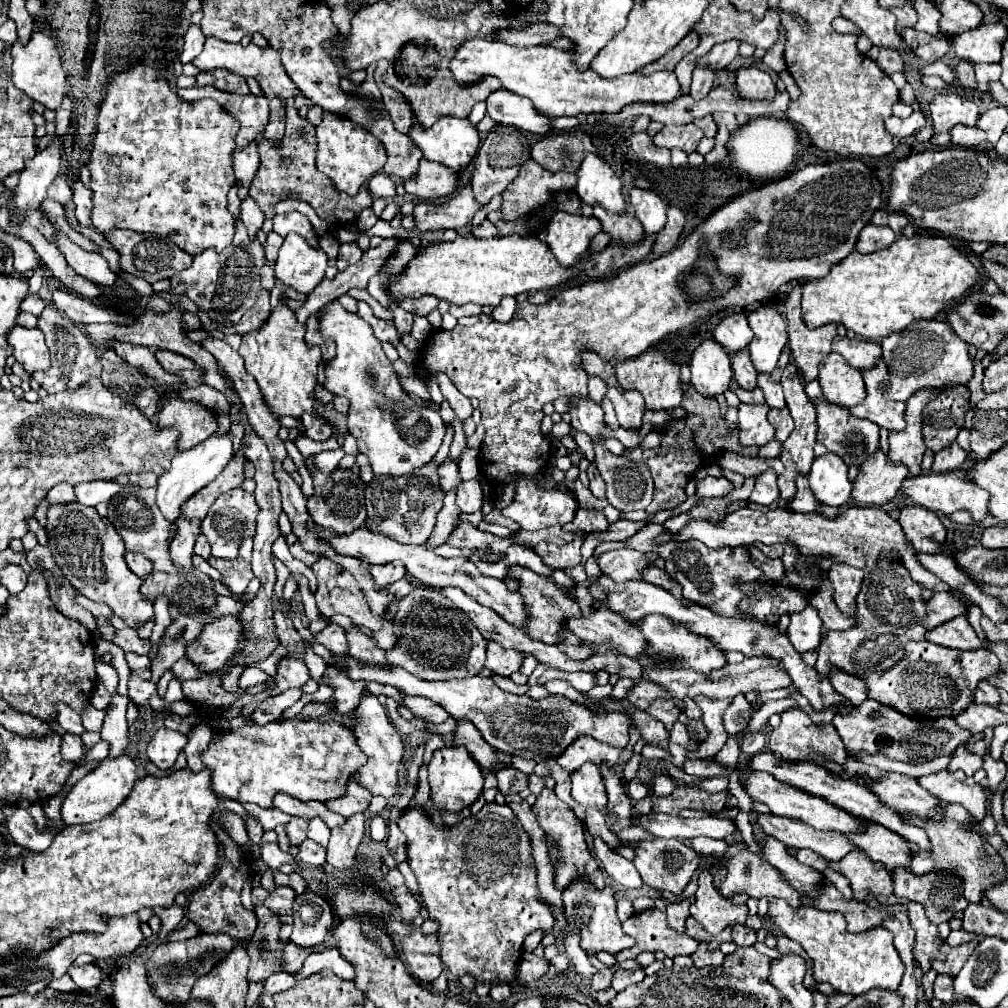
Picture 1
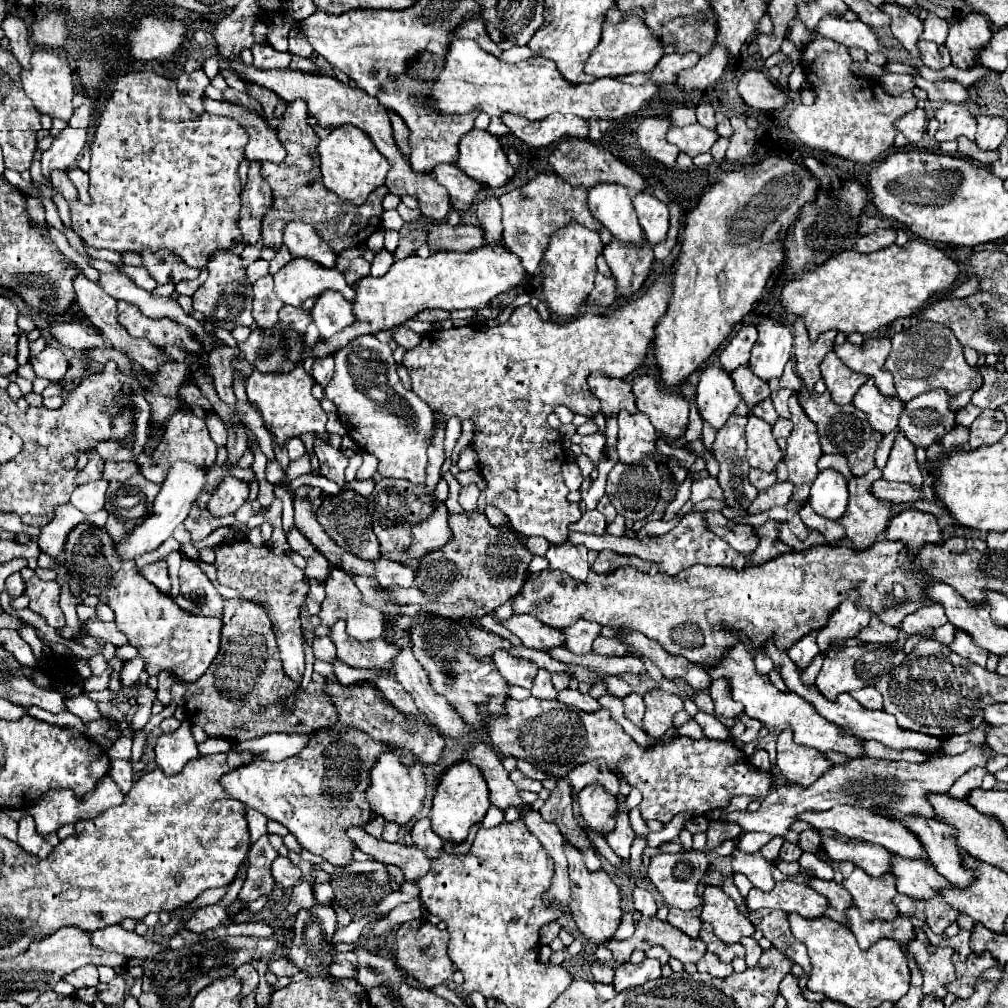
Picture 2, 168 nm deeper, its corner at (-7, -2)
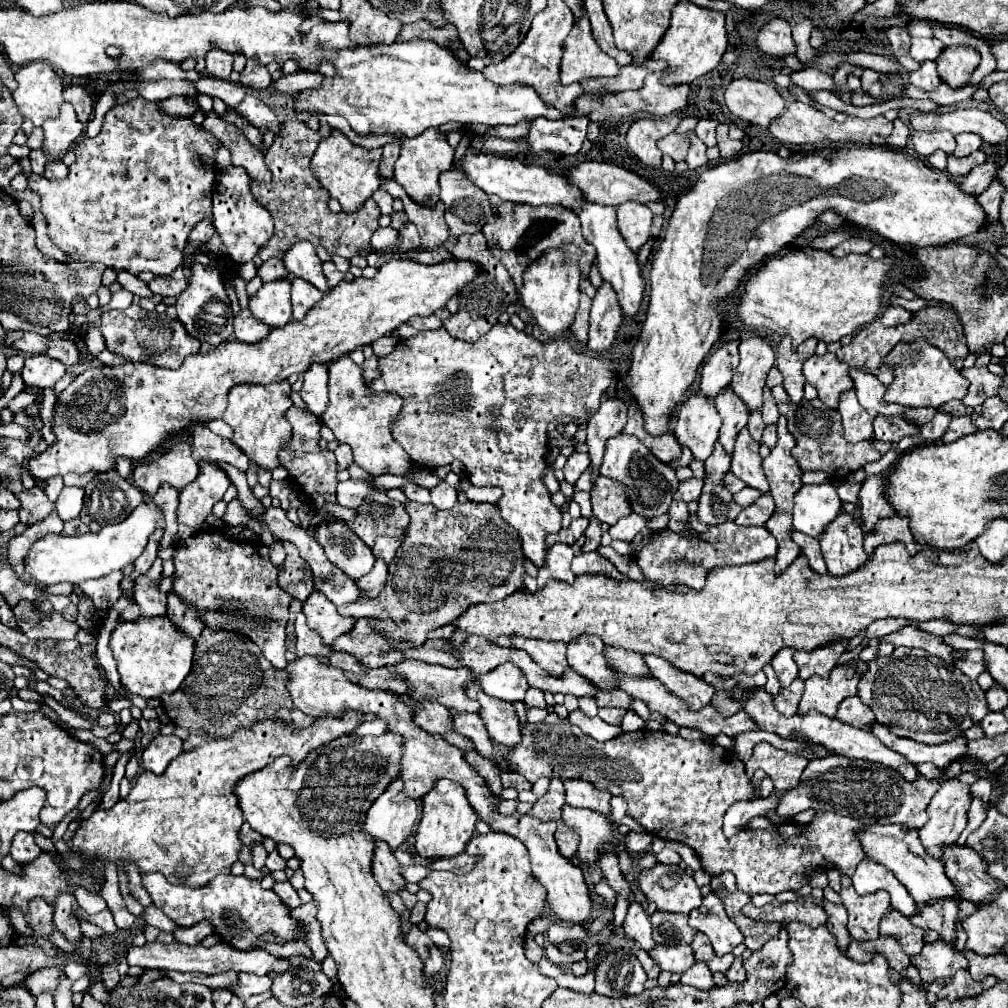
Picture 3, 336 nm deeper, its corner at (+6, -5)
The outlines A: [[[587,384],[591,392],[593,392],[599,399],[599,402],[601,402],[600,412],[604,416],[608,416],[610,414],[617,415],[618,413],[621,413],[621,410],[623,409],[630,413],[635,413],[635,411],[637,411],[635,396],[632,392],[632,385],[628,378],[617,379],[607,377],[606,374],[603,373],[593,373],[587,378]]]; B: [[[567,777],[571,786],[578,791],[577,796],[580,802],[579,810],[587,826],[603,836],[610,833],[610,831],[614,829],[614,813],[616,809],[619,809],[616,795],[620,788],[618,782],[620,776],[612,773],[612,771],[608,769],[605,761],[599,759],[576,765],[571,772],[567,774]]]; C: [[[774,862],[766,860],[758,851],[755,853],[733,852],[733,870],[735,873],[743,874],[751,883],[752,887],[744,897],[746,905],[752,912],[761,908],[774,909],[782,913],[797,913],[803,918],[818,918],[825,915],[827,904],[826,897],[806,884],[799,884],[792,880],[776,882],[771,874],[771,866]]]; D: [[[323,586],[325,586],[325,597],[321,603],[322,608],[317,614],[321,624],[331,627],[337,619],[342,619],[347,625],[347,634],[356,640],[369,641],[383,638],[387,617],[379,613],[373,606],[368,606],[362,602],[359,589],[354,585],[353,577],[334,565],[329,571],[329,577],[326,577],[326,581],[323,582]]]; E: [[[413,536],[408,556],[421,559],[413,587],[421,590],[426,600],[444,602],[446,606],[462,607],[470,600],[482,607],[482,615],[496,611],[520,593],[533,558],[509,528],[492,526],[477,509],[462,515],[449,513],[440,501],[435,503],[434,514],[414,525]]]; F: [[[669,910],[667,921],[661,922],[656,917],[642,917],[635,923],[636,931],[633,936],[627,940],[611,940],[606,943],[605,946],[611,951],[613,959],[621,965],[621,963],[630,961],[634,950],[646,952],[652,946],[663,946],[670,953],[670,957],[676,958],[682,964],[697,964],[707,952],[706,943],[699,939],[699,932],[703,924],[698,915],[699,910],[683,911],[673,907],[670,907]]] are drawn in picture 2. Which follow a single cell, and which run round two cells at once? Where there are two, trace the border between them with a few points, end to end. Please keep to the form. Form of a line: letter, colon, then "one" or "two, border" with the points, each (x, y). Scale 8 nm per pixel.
A: one
B: two, border (578, 791), (593, 781), (597, 781), (607, 792), (615, 796)
C: two, border (775, 881), (772, 888), (768, 890), (752, 886)
D: one
E: two, border (450, 513), (448, 516), (450, 540), (443, 546), (425, 553), (420, 558)
F: two, border (667, 920), (671, 925), (690, 937), (698, 938)

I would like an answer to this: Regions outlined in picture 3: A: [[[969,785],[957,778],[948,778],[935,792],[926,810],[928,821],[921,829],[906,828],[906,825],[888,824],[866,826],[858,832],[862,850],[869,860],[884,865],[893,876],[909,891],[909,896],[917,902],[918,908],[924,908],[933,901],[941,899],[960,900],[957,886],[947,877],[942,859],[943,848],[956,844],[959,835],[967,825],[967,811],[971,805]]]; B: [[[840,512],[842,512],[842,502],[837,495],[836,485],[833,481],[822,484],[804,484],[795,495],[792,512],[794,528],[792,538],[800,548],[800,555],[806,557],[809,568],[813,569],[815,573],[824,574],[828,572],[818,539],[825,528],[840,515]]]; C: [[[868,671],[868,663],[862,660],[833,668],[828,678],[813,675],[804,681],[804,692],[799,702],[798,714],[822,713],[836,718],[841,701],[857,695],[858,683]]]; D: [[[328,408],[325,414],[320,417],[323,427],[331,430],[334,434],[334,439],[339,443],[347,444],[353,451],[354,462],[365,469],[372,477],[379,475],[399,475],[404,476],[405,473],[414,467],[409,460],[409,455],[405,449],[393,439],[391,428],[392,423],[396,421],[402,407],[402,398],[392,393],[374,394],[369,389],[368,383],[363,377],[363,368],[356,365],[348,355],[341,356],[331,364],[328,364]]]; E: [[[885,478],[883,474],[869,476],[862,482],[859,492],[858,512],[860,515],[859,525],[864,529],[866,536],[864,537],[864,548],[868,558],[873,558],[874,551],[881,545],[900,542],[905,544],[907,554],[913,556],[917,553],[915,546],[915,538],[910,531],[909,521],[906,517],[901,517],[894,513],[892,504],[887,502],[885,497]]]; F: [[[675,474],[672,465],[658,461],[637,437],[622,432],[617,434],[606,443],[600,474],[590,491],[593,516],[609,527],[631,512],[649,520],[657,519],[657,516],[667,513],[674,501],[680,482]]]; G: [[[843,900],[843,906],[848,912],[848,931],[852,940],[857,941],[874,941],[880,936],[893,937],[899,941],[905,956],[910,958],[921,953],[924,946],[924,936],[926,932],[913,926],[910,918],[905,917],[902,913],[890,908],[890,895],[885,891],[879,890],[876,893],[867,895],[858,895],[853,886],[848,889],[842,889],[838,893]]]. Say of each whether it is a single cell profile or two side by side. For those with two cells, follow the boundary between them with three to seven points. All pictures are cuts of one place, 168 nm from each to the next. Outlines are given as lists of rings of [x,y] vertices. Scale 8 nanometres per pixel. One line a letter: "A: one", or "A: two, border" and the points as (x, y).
A: two, border (918, 829), (918, 837), (924, 850), (934, 859), (941, 861)
B: two, border (794, 531), (799, 530), (817, 539)
C: one
D: one
E: two, border (895, 513), (893, 516), (882, 518), (876, 524), (873, 531), (866, 534)
F: two, border (599, 474), (608, 476), (624, 486), (628, 504), (632, 511)
G: two, border (890, 908), (878, 924), (878, 933), (880, 935)

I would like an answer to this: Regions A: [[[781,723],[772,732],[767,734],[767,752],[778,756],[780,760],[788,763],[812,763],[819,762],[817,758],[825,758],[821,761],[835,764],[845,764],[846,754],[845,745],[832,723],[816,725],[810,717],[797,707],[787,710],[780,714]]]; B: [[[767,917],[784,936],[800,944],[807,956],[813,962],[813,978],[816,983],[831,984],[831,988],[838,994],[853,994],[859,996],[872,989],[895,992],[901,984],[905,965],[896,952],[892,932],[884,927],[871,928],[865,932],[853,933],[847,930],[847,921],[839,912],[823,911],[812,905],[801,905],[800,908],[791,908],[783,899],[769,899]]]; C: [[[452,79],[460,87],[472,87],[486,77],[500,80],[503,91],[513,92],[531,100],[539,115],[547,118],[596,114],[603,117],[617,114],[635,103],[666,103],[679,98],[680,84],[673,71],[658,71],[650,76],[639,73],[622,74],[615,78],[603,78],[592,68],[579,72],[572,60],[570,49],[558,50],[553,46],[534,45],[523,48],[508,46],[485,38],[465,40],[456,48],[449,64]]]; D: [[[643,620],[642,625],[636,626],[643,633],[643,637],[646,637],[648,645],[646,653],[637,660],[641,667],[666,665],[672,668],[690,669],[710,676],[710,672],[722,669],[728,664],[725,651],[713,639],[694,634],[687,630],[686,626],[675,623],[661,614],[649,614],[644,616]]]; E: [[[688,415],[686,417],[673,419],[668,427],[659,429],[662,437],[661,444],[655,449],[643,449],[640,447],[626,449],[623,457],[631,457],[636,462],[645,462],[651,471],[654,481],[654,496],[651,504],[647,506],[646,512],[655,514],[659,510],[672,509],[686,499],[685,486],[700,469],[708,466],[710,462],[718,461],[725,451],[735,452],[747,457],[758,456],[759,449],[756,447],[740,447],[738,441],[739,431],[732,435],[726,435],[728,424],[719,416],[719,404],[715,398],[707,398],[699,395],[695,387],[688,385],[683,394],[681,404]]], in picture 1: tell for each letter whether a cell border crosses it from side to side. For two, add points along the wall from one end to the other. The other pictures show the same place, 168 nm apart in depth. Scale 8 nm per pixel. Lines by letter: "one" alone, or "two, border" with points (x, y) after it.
A: one
B: one
C: one
D: one
E: one

